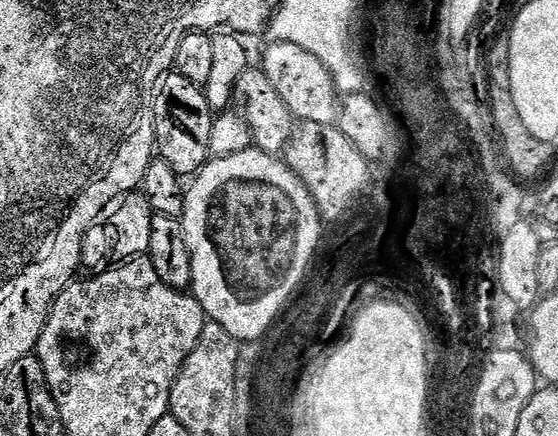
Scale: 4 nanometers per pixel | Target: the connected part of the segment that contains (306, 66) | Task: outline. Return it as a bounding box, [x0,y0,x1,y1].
[260,42,340,125]

